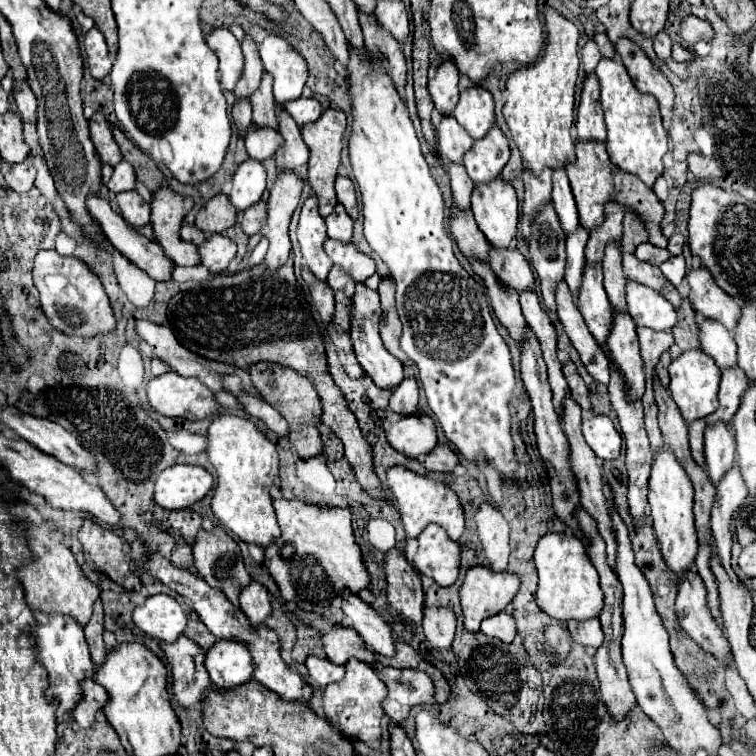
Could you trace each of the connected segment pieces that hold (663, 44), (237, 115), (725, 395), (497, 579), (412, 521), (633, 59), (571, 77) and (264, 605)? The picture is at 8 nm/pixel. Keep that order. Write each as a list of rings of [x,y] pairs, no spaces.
[[[658,31],[658,33],[654,35],[652,41],[654,41],[654,51],[656,51],[656,55],[658,55],[662,61],[670,59],[670,47],[672,47],[672,41],[670,41],[668,33],[666,33],[666,31]]]
[[[236,99],[234,107],[232,107],[232,119],[238,127],[240,137],[244,137],[246,129],[252,125],[252,107],[250,107],[248,99]]]
[[[738,365],[724,367],[722,369],[720,393],[718,393],[720,407],[712,415],[708,415],[706,421],[708,423],[714,423],[714,421],[732,421],[734,413],[740,407],[740,399],[742,399],[742,393],[746,391],[746,387],[748,387],[748,377],[746,377],[746,373]]]
[[[472,567],[466,573],[460,589],[460,603],[464,613],[464,627],[480,631],[480,621],[500,613],[518,593],[520,577],[508,571],[492,571],[490,567]]]
[[[396,465],[388,469],[388,485],[400,505],[400,517],[406,529],[406,537],[418,537],[424,531],[424,527],[428,527],[430,523],[438,523],[448,531],[448,535],[454,541],[458,541],[458,537],[464,531],[464,509],[458,495],[446,483]]]
[[[618,39],[616,43],[616,51],[624,63],[624,67],[628,69],[634,85],[642,91],[642,93],[650,93],[656,97],[660,107],[672,109],[674,105],[674,91],[670,81],[666,79],[664,73],[660,73],[654,63],[648,59],[648,55],[642,51],[640,45],[636,45],[630,39]]]
[[[544,7],[544,19],[546,19],[546,47],[540,59],[536,63],[520,67],[508,75],[506,91],[508,99],[504,105],[504,117],[510,127],[512,139],[516,141],[516,147],[522,153],[524,163],[530,171],[540,173],[546,165],[550,169],[564,167],[568,161],[574,161],[574,139],[570,135],[570,127],[574,121],[574,85],[578,75],[578,27],[564,19],[556,9]]]
[[[250,581],[240,593],[240,607],[252,625],[260,625],[270,617],[270,597],[262,583]]]

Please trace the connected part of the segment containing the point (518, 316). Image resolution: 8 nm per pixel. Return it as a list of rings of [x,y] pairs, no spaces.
[[[470,259],[470,265],[476,271],[476,275],[480,275],[484,279],[496,317],[510,331],[510,335],[516,341],[520,341],[524,337],[526,319],[524,319],[520,303],[518,303],[518,291],[500,283],[500,279],[494,275],[494,271],[490,269],[490,265],[486,261]]]

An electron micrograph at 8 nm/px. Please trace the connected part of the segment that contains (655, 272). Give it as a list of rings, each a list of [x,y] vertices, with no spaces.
[[[624,253],[624,273],[626,273],[628,279],[634,279],[634,281],[638,281],[642,285],[650,285],[656,291],[660,291],[676,309],[680,307],[682,297],[676,291],[676,287],[668,279],[664,279],[660,267],[650,265],[646,261],[640,261],[630,253]]]

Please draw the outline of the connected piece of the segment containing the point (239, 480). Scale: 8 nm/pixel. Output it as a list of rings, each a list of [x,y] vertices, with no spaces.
[[[220,413],[210,425],[206,453],[218,475],[218,487],[212,497],[216,519],[244,543],[254,543],[258,547],[272,545],[280,535],[270,499],[270,487],[278,477],[280,467],[276,445],[270,443],[248,419]]]

